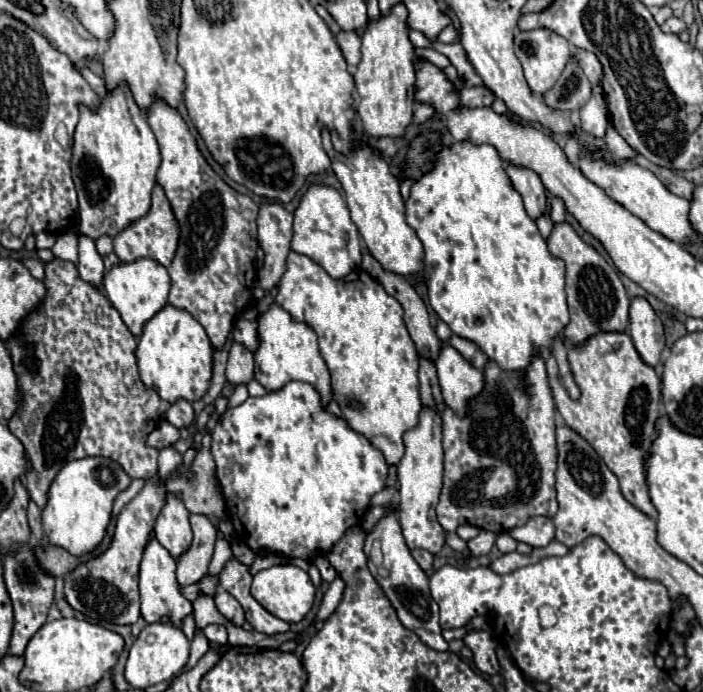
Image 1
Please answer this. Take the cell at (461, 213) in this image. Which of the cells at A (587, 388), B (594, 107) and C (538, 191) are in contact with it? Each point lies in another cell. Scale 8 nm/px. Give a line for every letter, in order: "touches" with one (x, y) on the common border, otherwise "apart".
A: touches (572, 377)
B: apart
C: touches (518, 192)

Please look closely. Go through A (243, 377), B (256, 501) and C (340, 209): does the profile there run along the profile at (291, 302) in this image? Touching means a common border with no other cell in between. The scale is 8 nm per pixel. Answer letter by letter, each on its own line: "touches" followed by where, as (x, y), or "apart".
A: apart
B: touches (366, 439)
C: touches (319, 264)

